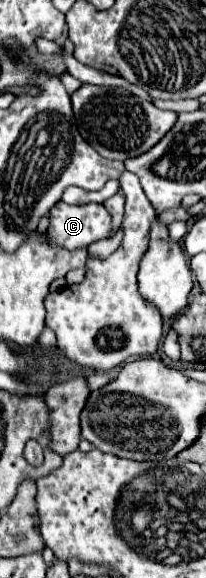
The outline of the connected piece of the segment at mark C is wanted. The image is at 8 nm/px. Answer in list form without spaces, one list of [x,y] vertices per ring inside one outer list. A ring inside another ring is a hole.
[[[56,202],[48,214],[48,220],[50,226],[46,230],[46,240],[58,248],[76,250],[86,248],[96,240],[112,238],[112,216],[98,202]]]

